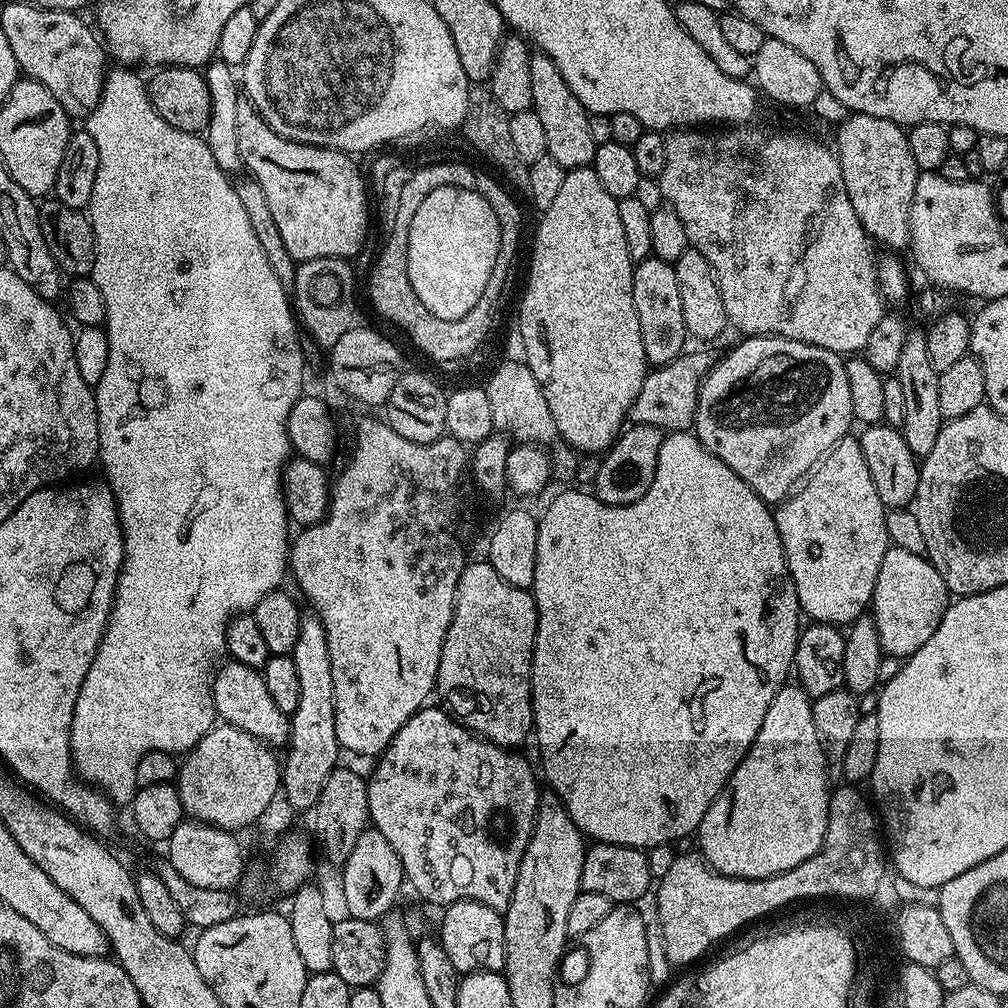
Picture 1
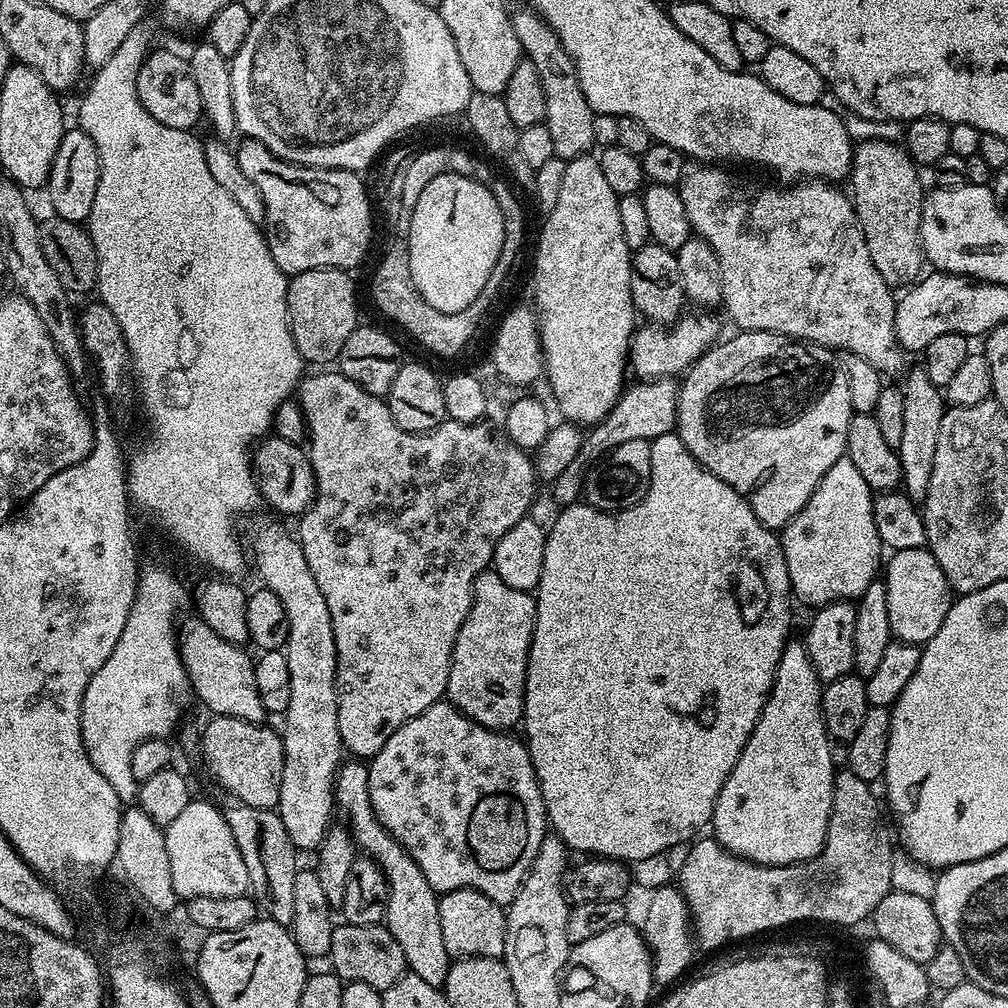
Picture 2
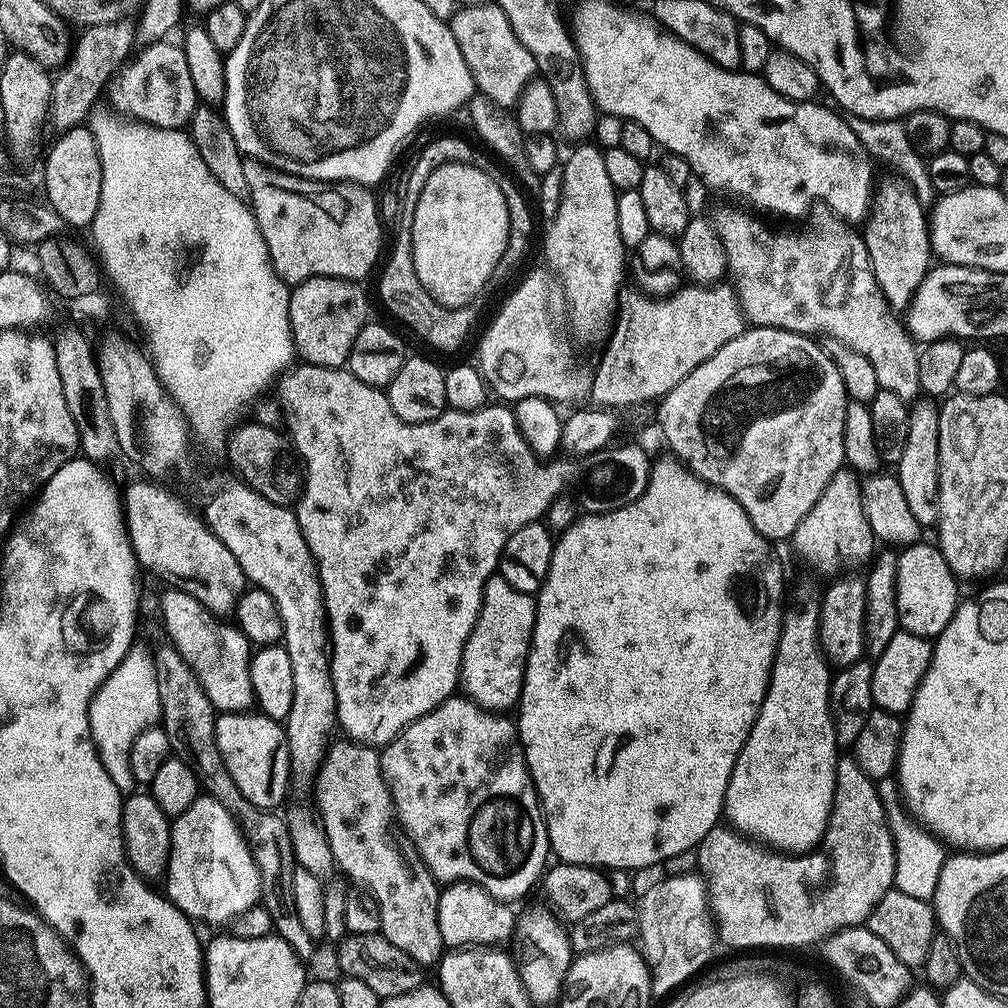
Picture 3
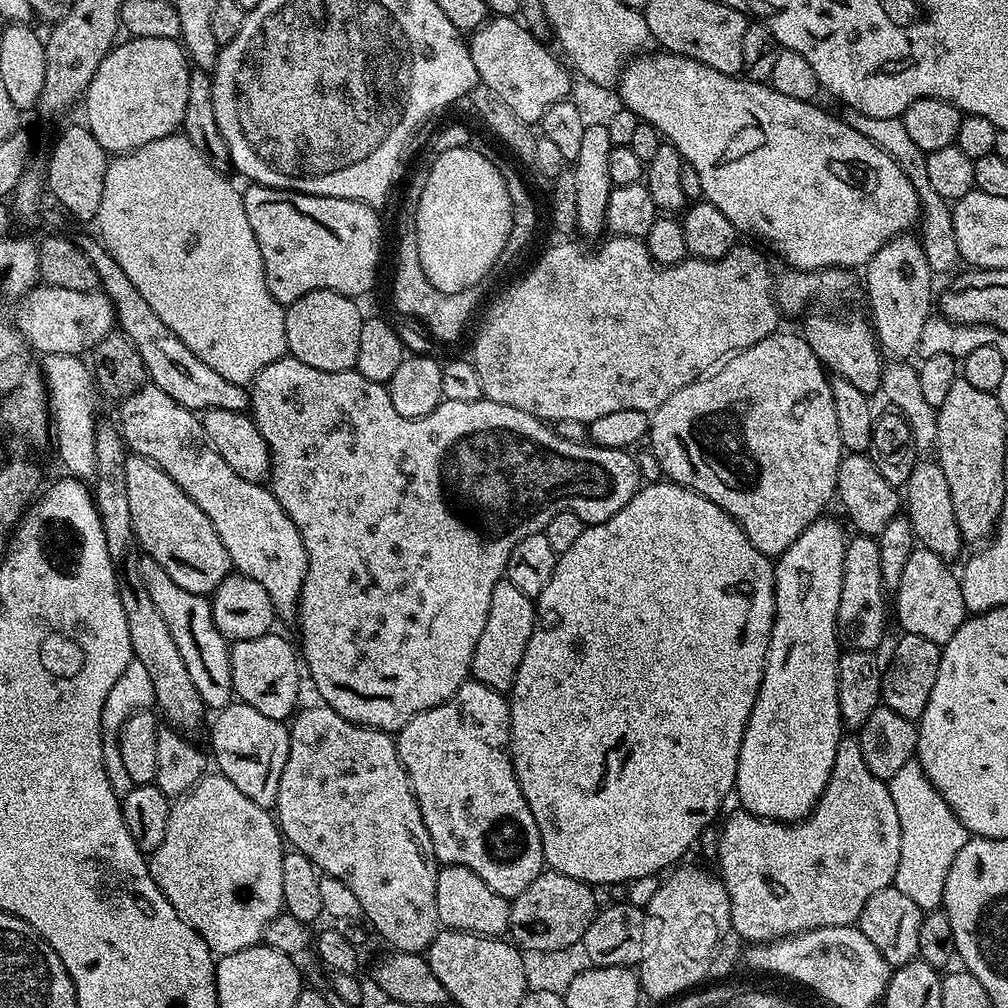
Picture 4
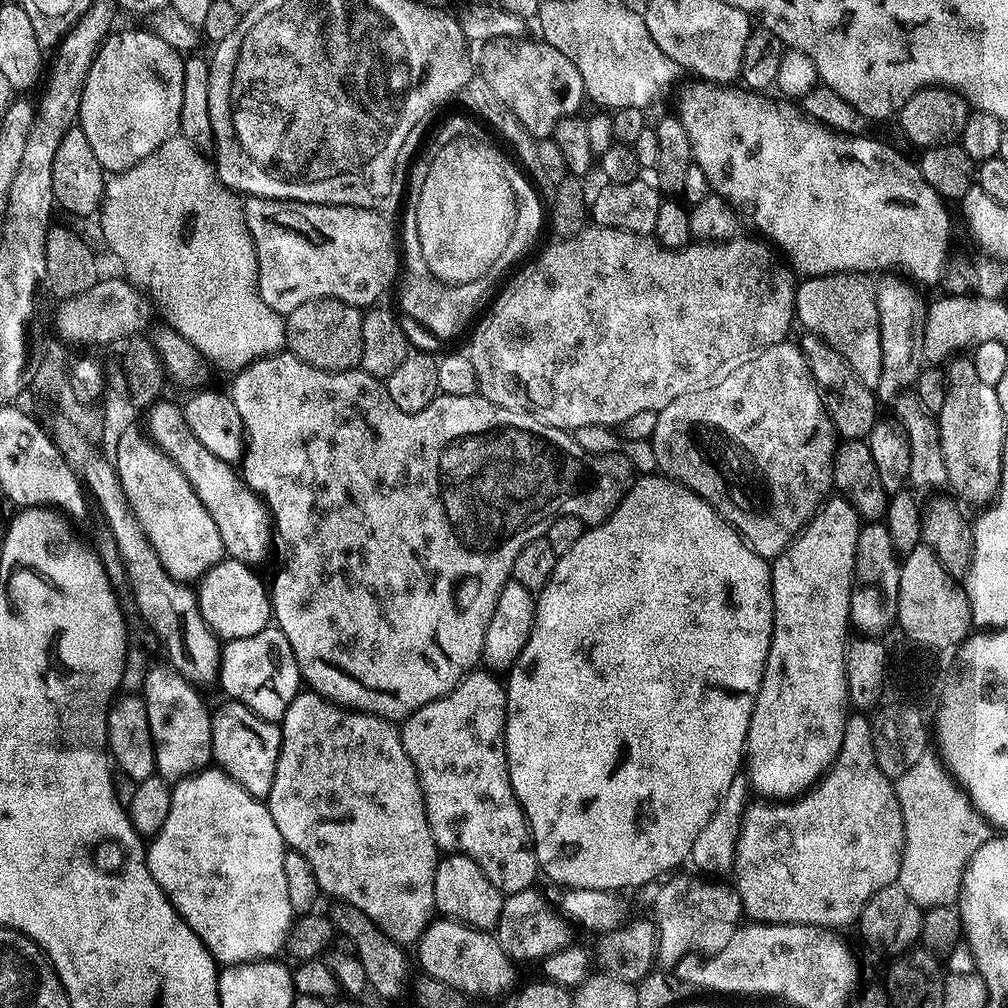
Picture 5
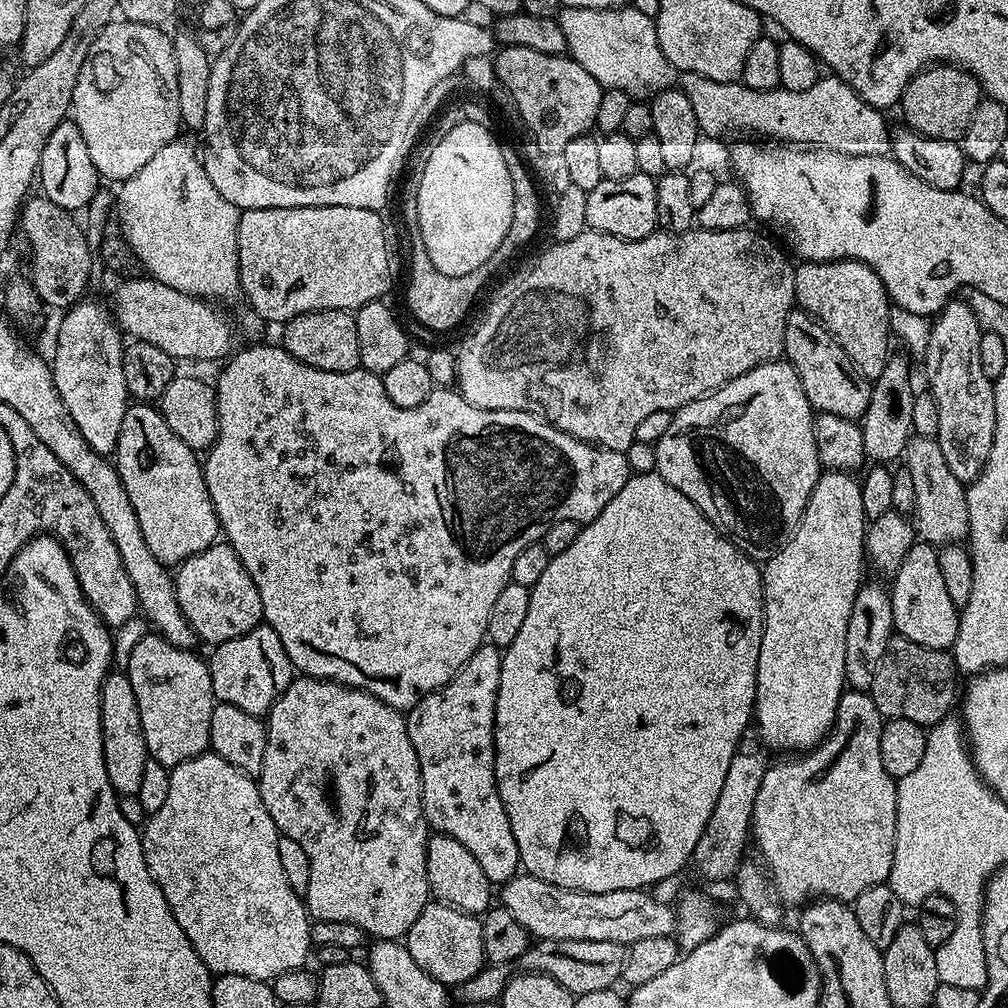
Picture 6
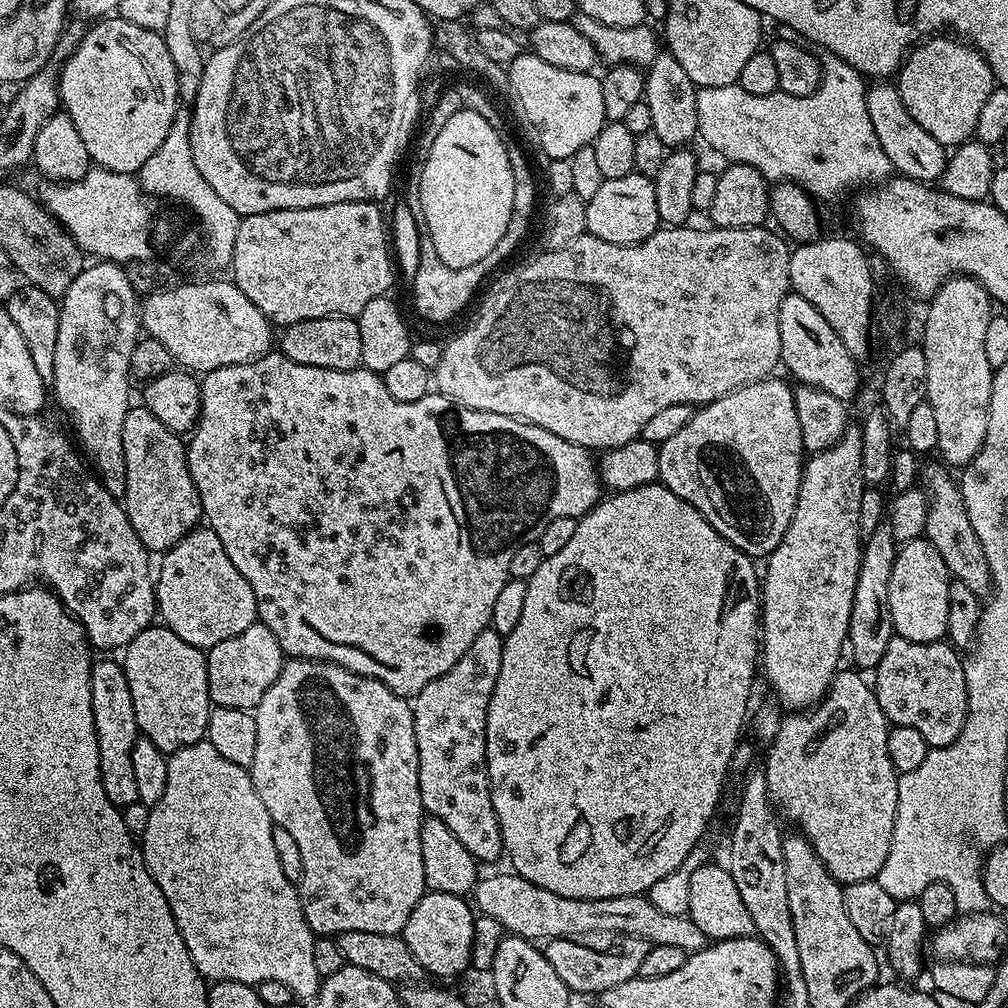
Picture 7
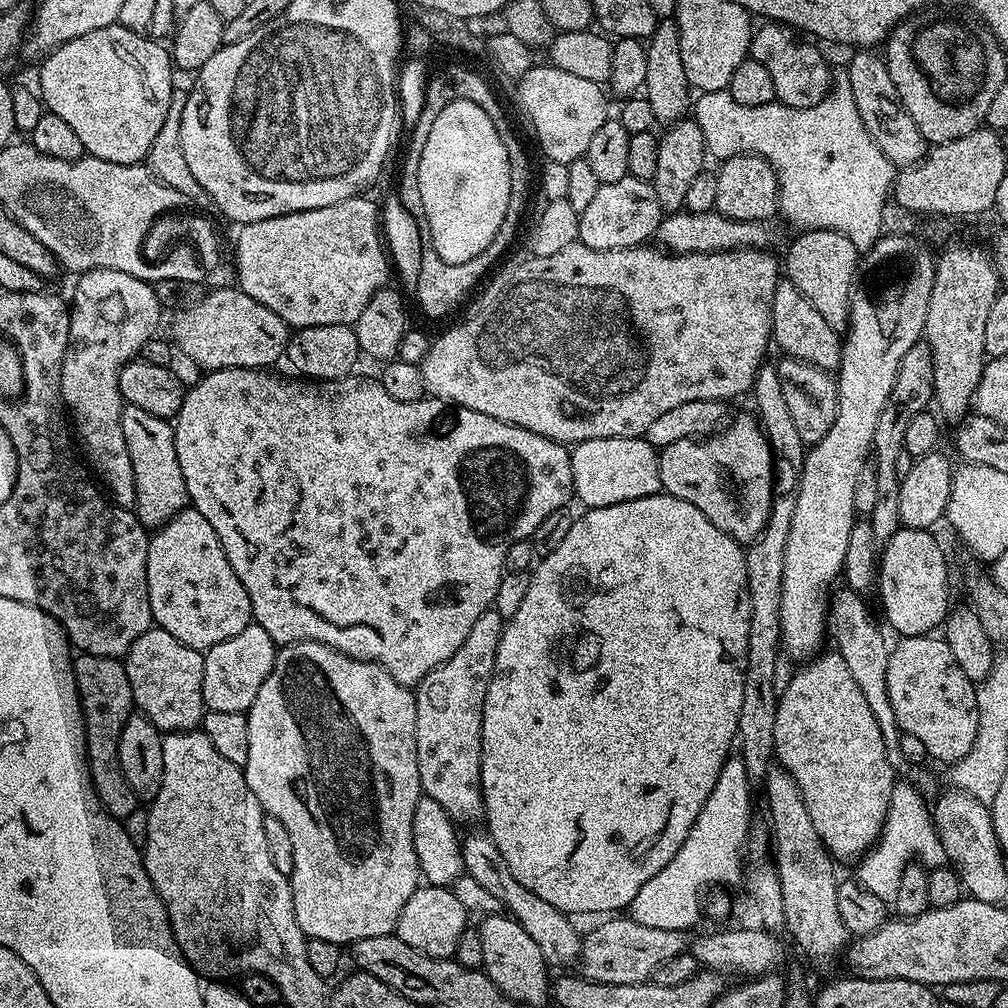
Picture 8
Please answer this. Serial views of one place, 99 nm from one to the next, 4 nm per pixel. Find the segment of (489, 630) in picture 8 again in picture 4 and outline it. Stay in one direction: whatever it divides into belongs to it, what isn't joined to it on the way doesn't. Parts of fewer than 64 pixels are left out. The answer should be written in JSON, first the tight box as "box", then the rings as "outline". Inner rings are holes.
{"box":[394,678,546,898],"outline":[[[469,678],[445,704],[439,704],[410,718],[410,722],[406,722],[406,726],[402,726],[400,731],[395,733],[394,739],[398,758],[410,778],[410,786],[416,795],[422,822],[426,822],[426,830],[430,834],[430,842],[434,846],[437,861],[441,865],[457,864],[474,870],[474,874],[478,874],[478,878],[482,878],[482,882],[486,882],[486,886],[490,886],[490,890],[494,890],[499,896],[515,898],[522,894],[522,890],[526,890],[526,886],[530,886],[530,882],[534,882],[534,878],[538,878],[540,873],[545,871],[546,865],[542,854],[542,838],[538,834],[538,822],[534,822],[534,814],[530,814],[530,806],[518,786],[518,778],[512,765],[512,709],[509,697]]]}

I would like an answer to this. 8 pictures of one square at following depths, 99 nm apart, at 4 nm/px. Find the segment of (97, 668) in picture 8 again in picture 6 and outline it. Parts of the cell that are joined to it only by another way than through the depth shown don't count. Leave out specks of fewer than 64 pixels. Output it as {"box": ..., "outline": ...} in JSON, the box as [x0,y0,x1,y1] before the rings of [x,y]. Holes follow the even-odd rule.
{"box":[100,671,149,797],"outline":[[[109,671],[100,691],[100,713],[102,714],[102,754],[106,766],[106,778],[114,786],[117,797],[135,796],[142,786],[142,770],[149,760],[146,738],[142,734],[142,718],[138,718],[138,698],[134,698],[134,686],[130,686],[127,671]]]}

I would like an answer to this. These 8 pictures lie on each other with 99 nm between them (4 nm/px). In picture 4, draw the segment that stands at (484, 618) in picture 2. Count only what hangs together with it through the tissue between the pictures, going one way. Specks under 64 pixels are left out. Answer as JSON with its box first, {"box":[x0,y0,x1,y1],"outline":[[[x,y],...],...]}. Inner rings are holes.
{"box":[471,578,536,693],"outline":[[[506,578],[499,580],[490,597],[490,614],[486,618],[482,638],[478,638],[478,646],[474,646],[471,679],[490,686],[496,692],[511,693],[535,621],[536,606],[533,597],[522,594],[522,590],[518,590],[518,586],[514,586]]]}

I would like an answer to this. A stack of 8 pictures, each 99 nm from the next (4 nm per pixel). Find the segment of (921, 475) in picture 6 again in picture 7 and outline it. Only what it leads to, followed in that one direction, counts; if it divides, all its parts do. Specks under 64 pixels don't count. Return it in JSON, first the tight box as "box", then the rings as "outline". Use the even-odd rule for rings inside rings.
{"box":[922,463,992,597],"outline":[[[925,463],[922,468],[922,487],[929,495],[924,536],[932,543],[934,550],[938,550],[938,554],[942,554],[953,581],[970,586],[970,590],[974,590],[974,594],[978,597],[987,597],[992,591],[992,575],[990,566],[986,562],[986,550],[982,550],[982,542],[978,542],[978,534],[974,534],[974,526],[970,526],[970,514],[966,514],[966,502],[962,502],[957,477],[943,463],[935,463]]]}

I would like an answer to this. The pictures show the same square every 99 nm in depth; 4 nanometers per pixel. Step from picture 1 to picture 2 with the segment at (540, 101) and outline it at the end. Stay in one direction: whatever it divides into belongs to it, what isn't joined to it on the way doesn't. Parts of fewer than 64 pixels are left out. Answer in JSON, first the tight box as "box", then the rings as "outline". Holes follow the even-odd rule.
{"box":[511,10,594,161],"outline":[[[531,10],[523,11],[511,15],[512,25],[523,55],[534,63],[538,76],[542,78],[543,93],[546,96],[544,124],[550,130],[556,156],[570,161],[591,153],[594,148],[594,113],[582,94],[573,60],[544,19]]]}

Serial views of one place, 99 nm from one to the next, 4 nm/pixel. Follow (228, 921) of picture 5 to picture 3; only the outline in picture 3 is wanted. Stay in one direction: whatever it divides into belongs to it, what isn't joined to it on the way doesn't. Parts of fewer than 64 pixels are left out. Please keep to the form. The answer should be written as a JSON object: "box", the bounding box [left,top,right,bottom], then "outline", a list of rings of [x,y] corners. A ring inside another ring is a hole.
{"box":[162,794,261,925],"outline":[[[201,794],[171,825],[170,854],[162,883],[175,908],[201,925],[224,924],[261,903],[260,870],[248,837],[229,808],[215,797]]]}

